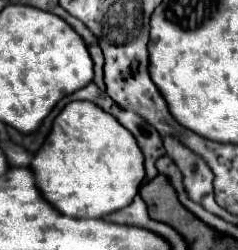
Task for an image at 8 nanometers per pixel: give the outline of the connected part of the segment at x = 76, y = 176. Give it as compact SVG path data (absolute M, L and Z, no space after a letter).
M72 101L68 103L62 113L54 119L54 127L40 147L40 151L34 155L32 171L36 175L36 185L42 191L44 199L52 203L60 213L68 217L106 217L136 197L140 183L144 181L144 155L136 143L136 139L130 135L126 127L122 127L116 117L110 113L104 113L98 105L90 101Z

